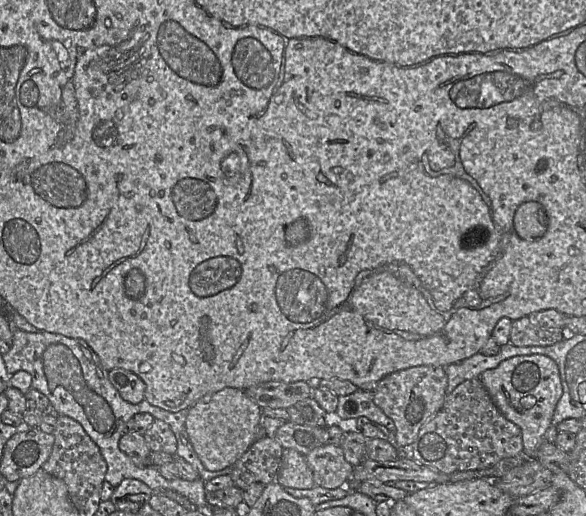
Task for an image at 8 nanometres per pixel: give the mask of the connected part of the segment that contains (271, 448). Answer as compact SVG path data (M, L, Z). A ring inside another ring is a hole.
M274 437L258 439L232 465L234 486L243 491L254 483L267 485L277 480L282 454L283 447Z

